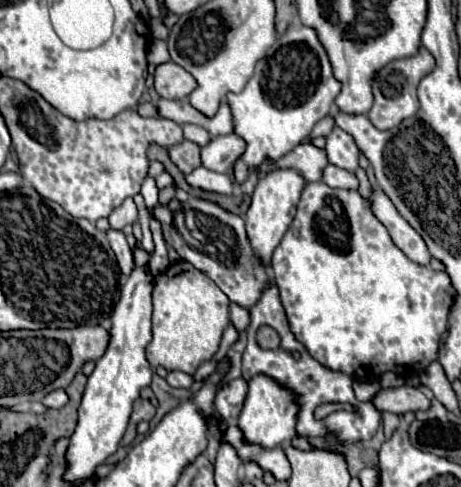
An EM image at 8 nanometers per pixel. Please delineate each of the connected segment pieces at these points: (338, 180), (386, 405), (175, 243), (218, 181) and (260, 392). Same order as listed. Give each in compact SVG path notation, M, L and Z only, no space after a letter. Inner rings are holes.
M331 163L323 169L321 181L329 187L341 187L341 189L357 189L359 187L359 179L355 177L355 173L347 171L347 169L339 169Z
M403 385L397 389L383 389L373 399L373 405L379 411L391 411L391 413L403 415L407 411L413 411L413 413L425 411L425 409L429 409L431 401L425 397L425 393L419 387Z
M189 197L185 205L181 205L177 199L169 201L167 205L157 203L155 209L149 211L149 215L159 219L165 243L171 245L181 255L181 259L207 273L231 303L237 303L245 309L257 303L261 289L269 285L269 277L265 267L257 261L257 257L253 257L249 239L245 237L245 223L239 215L233 215L217 203L197 197ZM179 211L183 213L183 223L175 223L175 215ZM187 215L191 215L191 221L187 221Z
M199 167L195 169L191 175L185 177L187 183L191 187L201 187L205 191L217 191L217 193L225 193L225 195L231 195L235 191L235 185L233 185L233 179L225 173L215 173L215 171L209 171L205 167Z
M257 375L253 377L253 381L249 381L245 407L237 421L245 443L261 445L263 449L279 447L281 443L291 441L297 435L295 421L297 421L297 405L293 401L293 393L289 393L287 389L281 389L281 385L277 385L275 381L269 381L269 377Z

